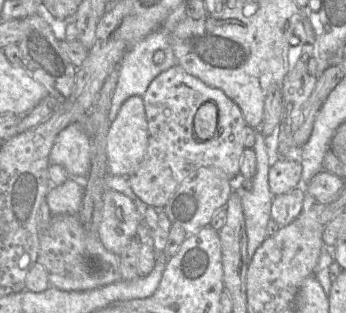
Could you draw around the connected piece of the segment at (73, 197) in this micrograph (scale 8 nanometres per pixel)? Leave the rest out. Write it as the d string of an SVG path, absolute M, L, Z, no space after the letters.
M69 178L63 184L50 190L46 202L53 215L78 215L81 209L84 187L82 179Z

